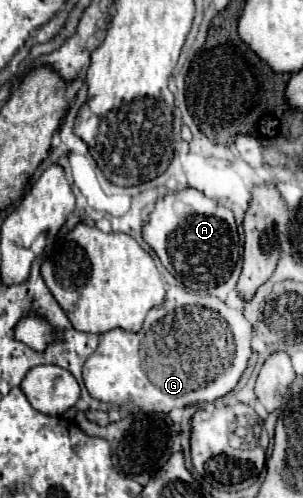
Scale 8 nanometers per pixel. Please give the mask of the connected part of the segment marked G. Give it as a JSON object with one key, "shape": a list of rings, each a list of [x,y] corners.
{"shape":[[[176,286],[166,288],[166,298],[160,306],[152,308],[144,320],[140,332],[126,332],[114,328],[100,336],[96,352],[86,360],[84,384],[90,396],[114,404],[114,406],[140,406],[150,412],[170,412],[172,408],[184,408],[196,402],[212,402],[228,394],[240,380],[250,350],[252,326],[244,318],[242,310],[230,308],[214,296],[202,296],[194,290],[182,290]]]}

